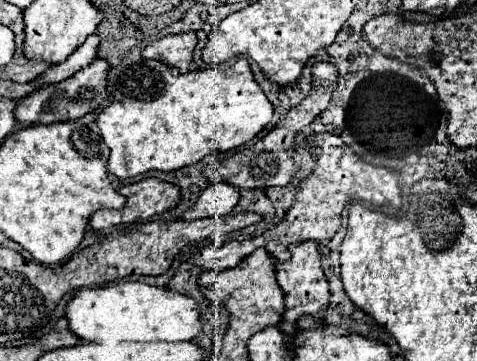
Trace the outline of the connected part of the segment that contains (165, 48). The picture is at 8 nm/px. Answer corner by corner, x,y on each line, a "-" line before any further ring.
194,32
164,36
164,38
152,42
150,46
146,46
142,56
160,60
160,62
164,62
168,66
176,66
180,72
190,72
192,52
194,52
196,42
198,40
196,40

